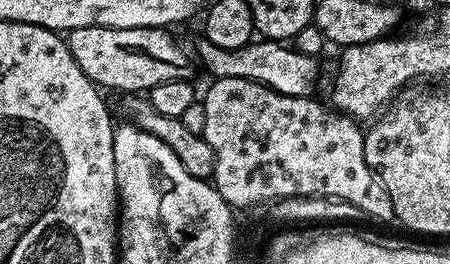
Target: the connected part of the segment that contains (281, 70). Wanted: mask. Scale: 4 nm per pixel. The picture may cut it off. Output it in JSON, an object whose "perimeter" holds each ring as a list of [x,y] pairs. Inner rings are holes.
{"perimeter":[[[262,39],[251,41],[240,49],[220,49],[220,45],[199,42],[197,62],[206,66],[206,71],[214,79],[247,79],[264,85],[288,97],[306,97],[311,94],[314,82],[318,79],[319,60],[313,55],[295,51],[293,46],[282,41]]]}

